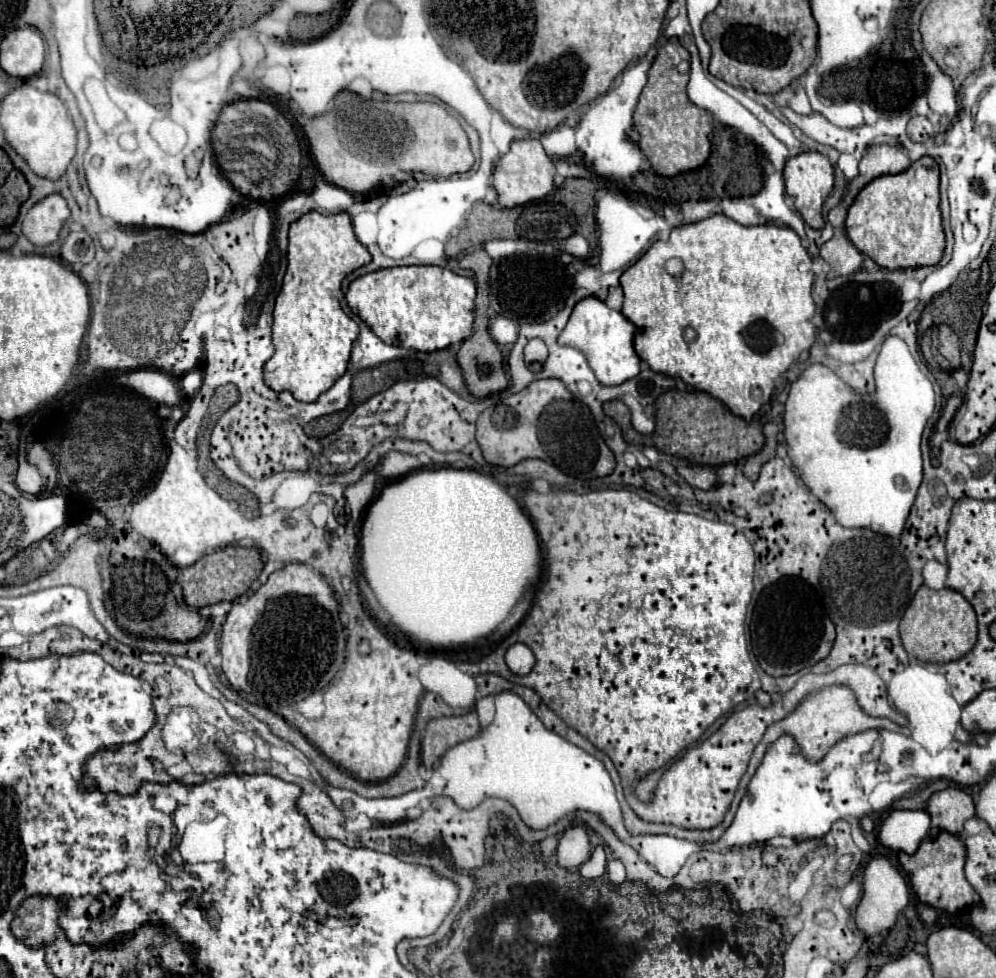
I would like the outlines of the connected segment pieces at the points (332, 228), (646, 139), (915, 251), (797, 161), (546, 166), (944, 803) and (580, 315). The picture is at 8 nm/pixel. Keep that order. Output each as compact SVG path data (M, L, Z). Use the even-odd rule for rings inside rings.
M308 212L300 220L290 224L290 244L288 244L288 270L284 276L282 290L276 298L274 324L272 324L272 344L276 348L274 356L264 364L264 380L276 392L290 392L300 402L314 402L322 392L326 392L348 368L350 350L358 336L358 324L344 314L338 294L342 280L356 268L372 260L370 252L356 240L350 216L346 212L324 216L320 212Z
M670 38L660 50L648 72L648 84L642 90L638 108L634 112L634 128L640 134L642 152L650 158L652 168L662 176L674 176L678 172L686 172L702 166L710 156L710 140L708 132L714 122L710 112L692 104L686 96L686 74L678 74L676 66L682 60L690 60L686 48L678 44L676 38ZM648 110L654 110L656 116L648 116Z
M924 156L898 176L880 176L856 196L848 210L846 232L852 244L870 256L880 268L936 266L944 254L944 232L940 220L940 170L934 158Z
M802 152L788 158L784 166L784 184L786 184L786 194L794 200L794 208L800 212L804 222L814 230L824 228L822 204L834 190L834 166L830 164L830 160L820 152Z
M532 138L532 140L518 140L518 142L512 142L510 146L510 152L504 154L496 168L494 168L494 174L492 174L492 180L494 180L494 188L498 192L498 200L504 208L514 208L514 206L520 206L520 204L526 204L530 200L538 200L538 198L544 198L546 194L552 192L554 188L554 164L552 160L548 158L548 154L544 152L542 144Z
M946 788L930 796L926 802L926 812L932 820L930 840L934 840L940 832L960 834L964 822L974 816L974 802L964 790Z
M588 296L574 306L564 332L558 336L558 342L582 350L598 382L604 386L616 386L640 372L640 358L634 350L634 332L636 326L618 310L612 310L598 298Z

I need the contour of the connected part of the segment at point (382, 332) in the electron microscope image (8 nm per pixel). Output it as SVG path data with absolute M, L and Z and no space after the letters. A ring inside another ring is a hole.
M398 266L356 278L346 302L386 344L434 352L462 342L472 334L476 284L468 276L440 266Z

